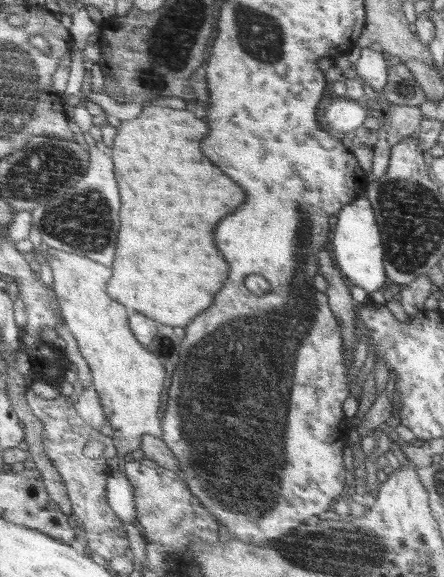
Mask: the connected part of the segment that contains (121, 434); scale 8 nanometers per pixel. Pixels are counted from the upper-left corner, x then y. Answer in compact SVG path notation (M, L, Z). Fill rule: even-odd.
M52 249L48 254L55 282L52 289L56 292L66 327L78 343L80 356L89 366L92 386L99 394L104 416L114 429L111 443L117 456L123 458L140 448L145 435L161 437L164 434L158 408L166 370L134 336L129 318L126 318L126 308L104 292L106 282L112 276L110 268L76 254Z

